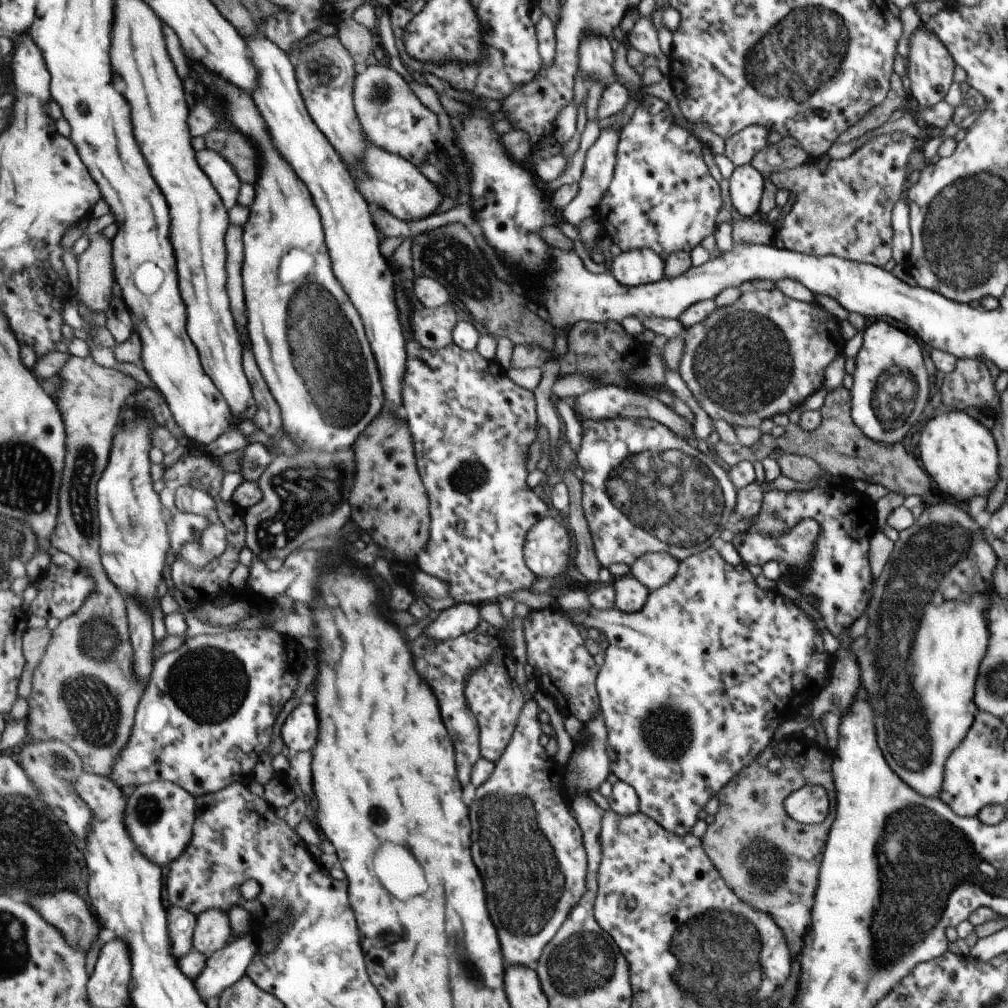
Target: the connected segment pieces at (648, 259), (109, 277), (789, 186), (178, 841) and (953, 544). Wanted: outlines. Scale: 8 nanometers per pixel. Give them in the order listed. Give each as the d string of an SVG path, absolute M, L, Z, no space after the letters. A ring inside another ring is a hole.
M651 248L621 252L609 260L609 272L627 288L653 284L665 278L665 260Z
M91 234L89 250L79 256L79 286L77 300L91 312L107 312L117 286L113 264L113 242L101 234Z
M903 134L903 140L901 142L891 142L891 136L879 136L879 138L873 138L871 142L867 142L861 150L853 152L849 158L845 160L831 160L827 170L821 174L817 170L817 160L811 158L811 162L805 162L803 166L795 168L795 170L787 170L787 168L779 168L775 172L771 172L769 180L781 190L789 190L789 196L795 194L795 204L793 208L789 210L789 214L783 218L783 226L777 230L777 236L783 240L783 246L785 250L791 250L791 252L799 252L799 254L807 254L807 256L815 256L815 258L823 258L823 256L839 256L839 258L845 258L845 260L853 260L853 262L859 262L859 264L871 264L871 266L879 266L879 268L885 268L885 264L889 262L891 258L891 242L893 242L893 228L889 224L889 214L893 214L893 206L899 202L899 194L901 194L901 184L905 182L905 162L909 162L909 156L913 152L913 140L911 136L905 138Z
M155 782L147 786L139 786L129 796L129 814L127 824L131 830L137 848L147 854L153 862L165 866L175 862L191 844L197 822L197 796L187 788L181 788L175 782Z
M933 506L923 510L907 530L899 532L899 540L893 544L887 566L877 578L877 588L873 588L873 604L865 608L869 618L865 630L867 644L857 654L857 664L859 682L873 706L877 744L881 744L885 760L893 764L893 772L925 798L939 798L943 762L965 738L977 712L973 684L979 662L985 658L987 638L991 636L991 632L987 632L989 620L985 614L991 606L995 590L993 572L999 562L995 550L985 540L983 522L983 516L975 520L969 514L969 508Z

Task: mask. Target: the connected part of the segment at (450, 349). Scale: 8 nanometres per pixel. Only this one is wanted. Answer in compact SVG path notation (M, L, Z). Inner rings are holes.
M409 336L409 372L405 376L405 396L401 396L401 400L405 400L405 404L401 404L401 414L405 414L405 422L413 440L413 452L415 452L415 466L417 472L423 480L423 486L427 490L427 498L429 498L429 516L431 516L431 524L429 524L429 542L425 544L425 548L421 550L421 554L417 556L417 566L421 572L439 578L441 582L447 584L447 594L449 598L455 600L455 604L475 604L475 606L483 606L483 604L495 604L499 598L509 596L515 590L531 590L537 576L525 566L523 560L523 544L525 544L525 532L529 532L529 528L533 524L537 524L539 520L545 518L547 506L541 502L541 498L531 490L529 482L525 482L529 478L527 474L527 464L523 462L527 458L527 448L529 444L535 440L535 426L537 420L535 418L535 402L533 400L533 392L525 390L521 386L517 386L511 378L505 376L505 372L495 364L485 360L477 350L463 350L455 344L443 346L441 350L429 350L423 348L413 336Z

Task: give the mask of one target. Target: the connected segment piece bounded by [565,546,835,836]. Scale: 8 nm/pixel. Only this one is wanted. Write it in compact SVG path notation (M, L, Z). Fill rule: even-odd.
M711 546L679 562L679 572L673 576L673 580L669 580L669 584L665 584L663 588L649 592L649 598L641 608L641 612L625 614L615 606L607 610L589 608L589 610L565 612L573 626L587 630L595 638L607 640L605 664L597 674L595 686L599 694L599 710L609 730L607 754L611 758L613 774L619 778L619 782L625 782L631 788L635 788L635 794L639 796L639 812L649 816L651 820L661 824L661 828L665 828L675 836L687 836L691 832L691 826L695 826L693 822L697 818L697 812L705 806L705 802L711 796L715 796L735 774L739 774L741 768L757 760L759 752L763 752L771 744L773 732L777 732L781 724L791 720L791 716L797 714L799 708L817 704L815 698L821 696L821 692L825 692L825 688L829 686L829 680L833 680L833 666L835 666L833 656L825 652L825 644L821 640L821 632L817 632L817 624L813 624L813 620L809 620L809 616L805 616L805 612L797 608L797 604L781 596L777 590L761 590L753 580L755 578L751 578L747 566L743 564L731 566Z

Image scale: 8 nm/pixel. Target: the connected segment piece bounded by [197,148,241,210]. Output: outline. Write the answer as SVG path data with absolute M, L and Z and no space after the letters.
M209 148L199 152L197 160L199 160L201 168L213 180L217 190L221 192L221 196L225 196L225 204L229 204L229 210L231 210L239 202L237 198L239 198L239 188L241 188L241 180L237 176L237 172L233 170L233 164L229 164L227 156L223 156L215 150L209 150Z

